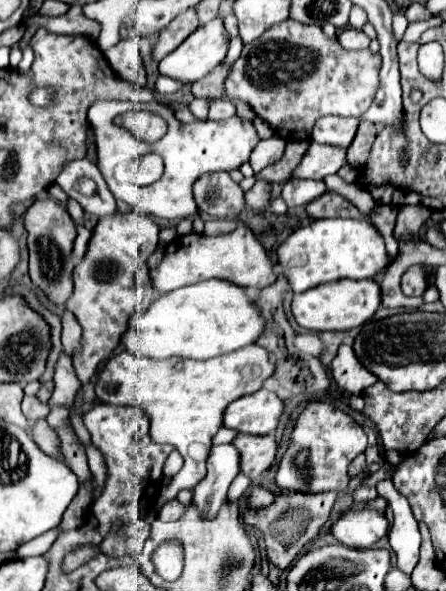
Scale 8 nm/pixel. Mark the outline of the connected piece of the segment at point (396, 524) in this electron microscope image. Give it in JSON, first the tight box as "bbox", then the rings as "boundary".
{"bbox":[375,480,421,574],"boundary":[[[381,480],[381,482],[377,482],[375,488],[377,488],[379,496],[385,496],[389,500],[389,506],[395,516],[391,532],[389,532],[389,542],[395,552],[395,566],[403,574],[411,574],[419,562],[421,534],[419,534],[417,520],[413,518],[407,498],[403,498],[403,494],[399,494],[395,490],[391,480]]]}

